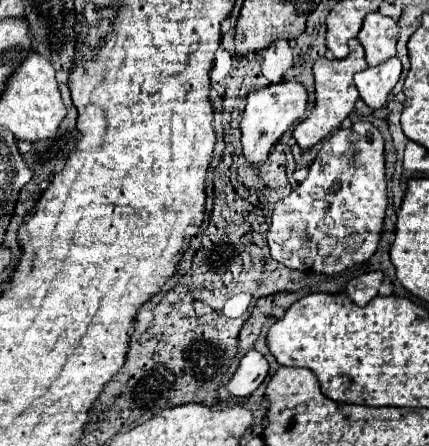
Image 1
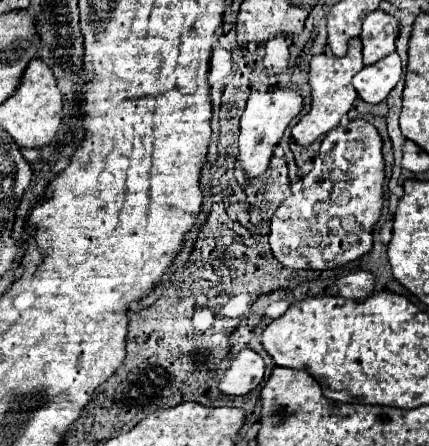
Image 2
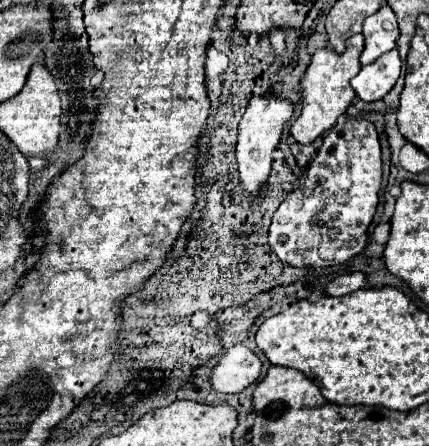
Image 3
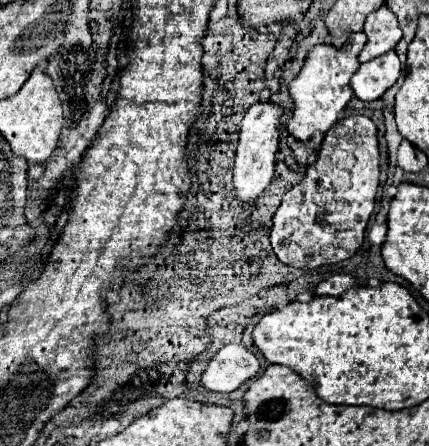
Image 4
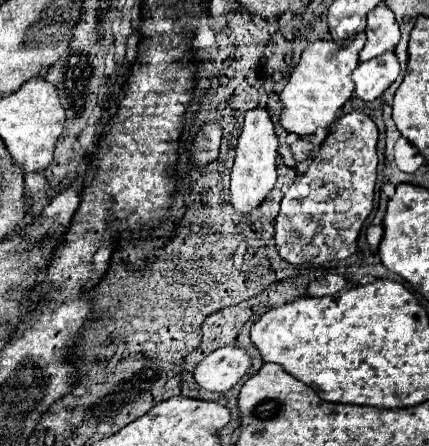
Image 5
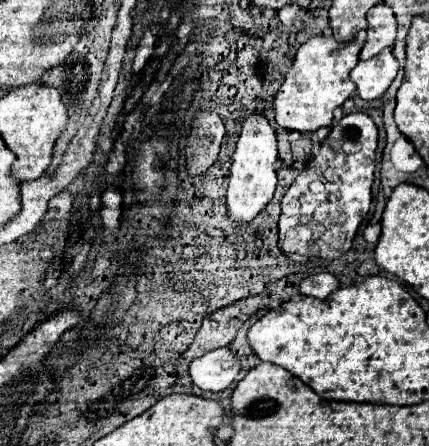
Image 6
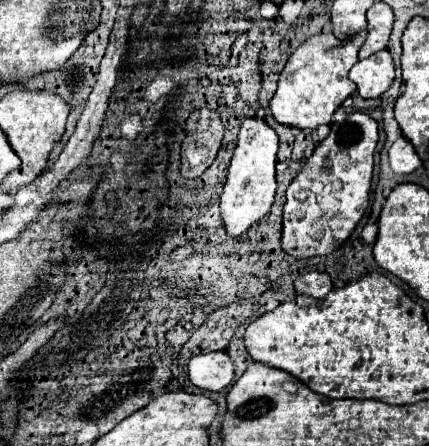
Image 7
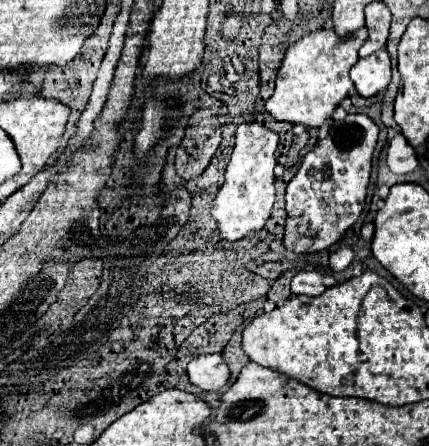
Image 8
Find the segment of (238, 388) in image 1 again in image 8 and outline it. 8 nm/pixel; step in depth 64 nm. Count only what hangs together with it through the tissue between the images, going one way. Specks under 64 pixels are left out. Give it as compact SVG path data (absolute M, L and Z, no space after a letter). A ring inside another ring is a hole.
M206 354L190 360L188 378L202 390L220 390L228 382L230 370L222 354Z

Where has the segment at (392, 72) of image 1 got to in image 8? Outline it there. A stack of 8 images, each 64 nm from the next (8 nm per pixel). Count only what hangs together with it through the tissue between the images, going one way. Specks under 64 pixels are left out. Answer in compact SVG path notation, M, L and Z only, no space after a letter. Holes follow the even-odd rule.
M378 50L368 58L360 58L358 64L350 68L350 78L360 96L370 98L380 90L388 88L392 78L390 56L386 50Z

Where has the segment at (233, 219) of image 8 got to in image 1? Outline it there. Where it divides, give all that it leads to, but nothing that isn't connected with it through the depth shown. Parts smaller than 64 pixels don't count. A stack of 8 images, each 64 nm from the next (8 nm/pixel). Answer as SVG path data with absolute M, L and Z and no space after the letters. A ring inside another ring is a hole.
M294 80L270 84L262 90L254 90L248 94L248 104L242 114L240 130L242 130L244 158L252 168L258 168L266 162L270 150L280 140L280 136L288 130L288 126L294 124L298 118L304 118L306 106L308 106L306 90L300 82L294 82Z

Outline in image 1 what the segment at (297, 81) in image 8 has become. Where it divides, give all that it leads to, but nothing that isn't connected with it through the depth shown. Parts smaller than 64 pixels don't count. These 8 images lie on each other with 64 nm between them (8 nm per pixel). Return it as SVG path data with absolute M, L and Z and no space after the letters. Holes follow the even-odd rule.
M358 38L350 40L350 54L342 60L338 58L320 58L314 62L314 80L316 80L316 104L310 112L308 118L304 118L296 128L294 128L294 138L298 142L300 148L310 148L316 142L320 142L322 138L326 138L332 130L338 130L342 120L354 110L354 104L358 100L358 90L352 82L352 76L360 70L368 68L366 60L364 60L364 48L360 44Z

